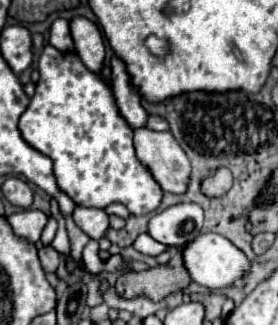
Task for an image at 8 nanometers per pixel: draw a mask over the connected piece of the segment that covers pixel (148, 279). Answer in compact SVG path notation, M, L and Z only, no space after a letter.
M180 249L180 251L172 251L172 259L166 265L156 265L140 273L124 271L116 281L116 289L126 299L136 295L146 295L152 301L160 301L170 293L186 289L190 281L192 279L184 267L182 249Z

